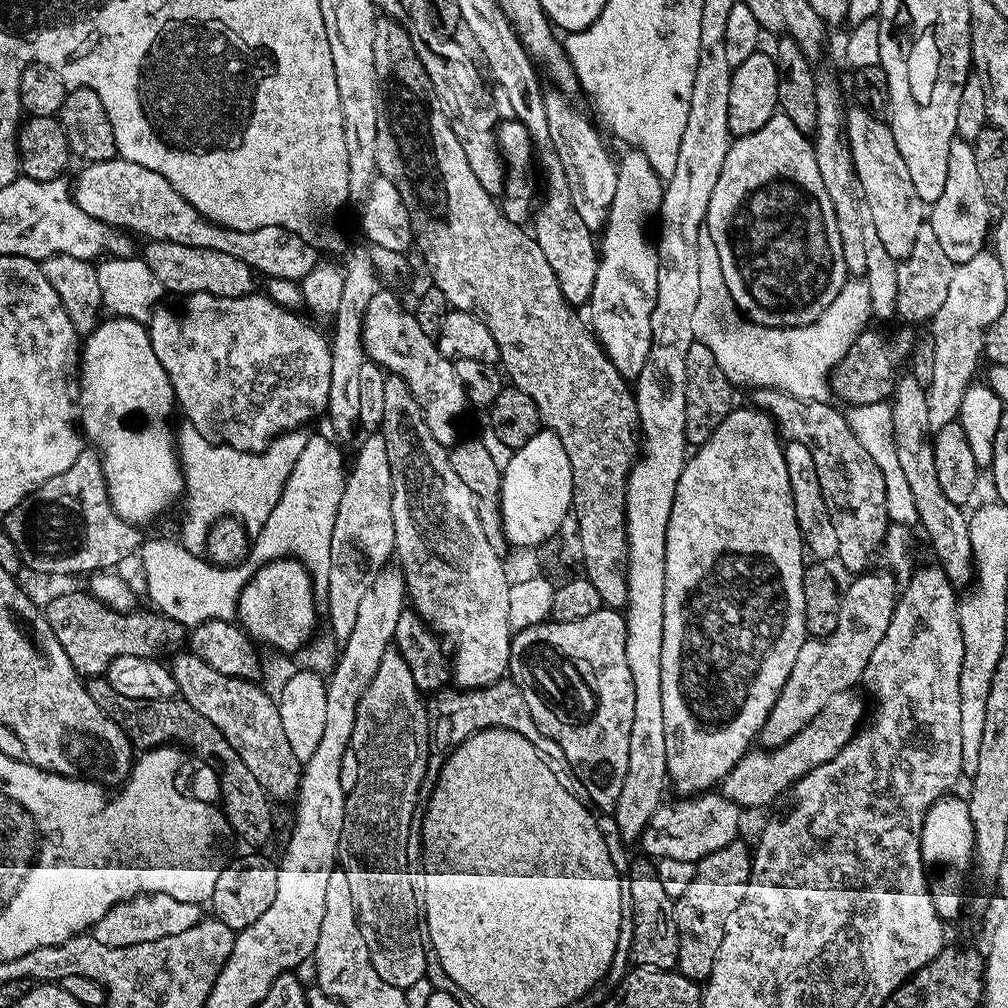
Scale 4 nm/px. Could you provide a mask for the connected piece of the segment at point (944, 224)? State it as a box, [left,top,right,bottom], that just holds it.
[930,138,990,265]

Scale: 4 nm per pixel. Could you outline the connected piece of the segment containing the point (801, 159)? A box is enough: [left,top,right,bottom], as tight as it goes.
[706,114,850,328]

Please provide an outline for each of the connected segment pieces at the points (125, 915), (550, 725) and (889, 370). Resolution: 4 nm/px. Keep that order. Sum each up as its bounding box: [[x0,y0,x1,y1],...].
[[90,892,202,948],[508,606,634,813],[830,330,913,408]]

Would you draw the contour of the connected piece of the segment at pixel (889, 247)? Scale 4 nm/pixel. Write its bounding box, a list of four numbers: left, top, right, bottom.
[844,106,926,258]

